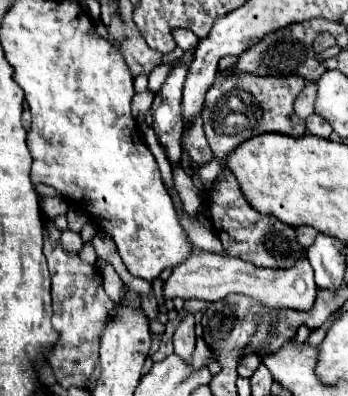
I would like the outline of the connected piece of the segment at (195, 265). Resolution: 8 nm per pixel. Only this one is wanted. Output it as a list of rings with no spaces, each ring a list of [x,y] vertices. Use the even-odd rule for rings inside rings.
[[[194,246],[194,252],[172,270],[172,276],[164,284],[164,298],[182,298],[182,300],[206,300],[216,302],[232,292],[246,294],[270,306],[272,310],[290,308],[290,310],[310,310],[312,302],[316,300],[316,284],[314,284],[314,270],[306,256],[302,256],[294,266],[284,270],[272,268],[256,268],[250,262],[240,258],[232,258],[228,254],[216,254]]]

